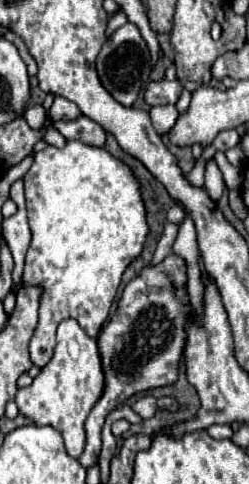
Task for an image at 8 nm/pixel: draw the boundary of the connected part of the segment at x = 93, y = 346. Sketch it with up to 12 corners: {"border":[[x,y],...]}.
{"border":[[74,318],[50,362],[18,388],[36,426],[56,428],[72,458],[104,392],[102,358]]}

